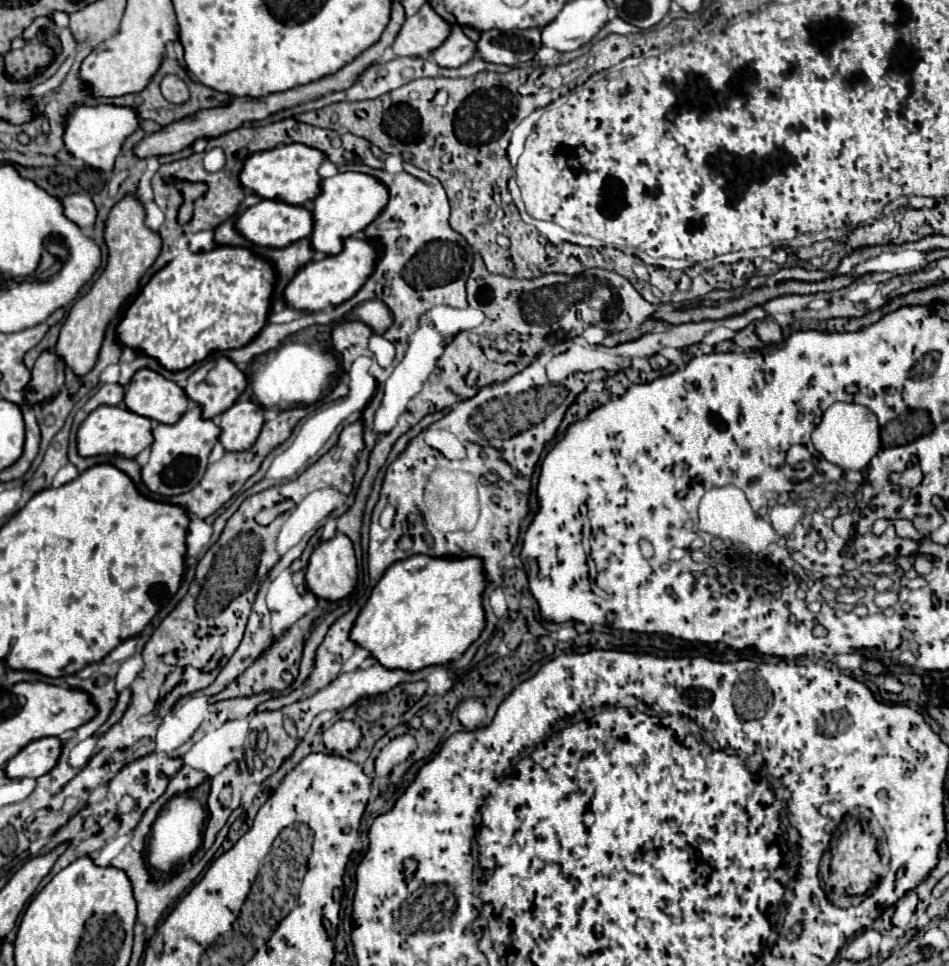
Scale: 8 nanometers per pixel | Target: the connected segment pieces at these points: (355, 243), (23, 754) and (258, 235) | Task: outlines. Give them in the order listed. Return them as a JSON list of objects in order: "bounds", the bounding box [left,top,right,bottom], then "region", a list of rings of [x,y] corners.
[{"bounds":[283,237,379,311],"region":[[[349,237],[343,243],[343,251],[339,255],[325,257],[321,261],[311,261],[305,267],[301,267],[285,287],[283,301],[287,303],[287,307],[299,309],[299,311],[323,311],[327,307],[335,307],[351,299],[361,289],[361,285],[373,273],[377,255],[379,255],[379,249],[371,241]]]},{"bounds":[5,737,61,779],"region":[[[43,737],[31,741],[23,747],[15,757],[5,763],[5,775],[9,779],[23,779],[23,777],[41,777],[45,775],[59,759],[61,741],[57,737]]]},{"bounds":[235,201,311,249],"region":[[[259,201],[255,207],[243,211],[243,215],[235,221],[235,229],[241,237],[245,237],[249,243],[257,247],[283,249],[311,235],[311,213],[303,207],[287,205],[283,201]]]}]

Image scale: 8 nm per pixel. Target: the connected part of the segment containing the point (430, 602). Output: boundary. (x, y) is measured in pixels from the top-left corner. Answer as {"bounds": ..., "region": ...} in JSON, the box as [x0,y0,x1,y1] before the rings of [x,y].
{"bounds":[349,557,485,671],"region":[[[407,557],[391,565],[373,587],[349,637],[357,647],[369,651],[385,669],[419,671],[431,665],[445,665],[459,659],[483,631],[485,613],[481,593],[485,585],[481,561],[475,557]]]}

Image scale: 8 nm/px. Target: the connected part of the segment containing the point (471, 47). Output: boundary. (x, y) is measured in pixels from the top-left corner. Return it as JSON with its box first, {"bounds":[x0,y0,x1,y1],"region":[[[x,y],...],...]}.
{"bounds":[429,25,475,67],"region":[[[451,25],[451,32],[447,41],[429,53],[429,57],[439,65],[439,67],[459,67],[471,57],[475,57],[475,43],[465,37],[461,31],[461,26]]]}

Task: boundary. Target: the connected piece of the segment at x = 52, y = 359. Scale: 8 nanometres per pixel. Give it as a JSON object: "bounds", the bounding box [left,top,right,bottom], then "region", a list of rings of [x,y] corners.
{"bounds":[27,351,65,403],"region":[[[43,351],[31,369],[31,383],[27,387],[29,403],[41,403],[53,395],[57,395],[59,387],[65,381],[65,369],[57,367],[59,361],[55,351]]]}

